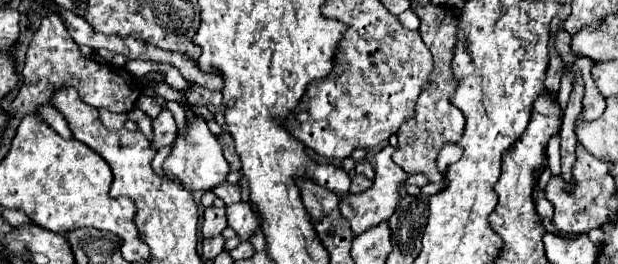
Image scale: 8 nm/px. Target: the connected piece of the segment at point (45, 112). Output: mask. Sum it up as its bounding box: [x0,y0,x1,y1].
[39,106,73,138]

